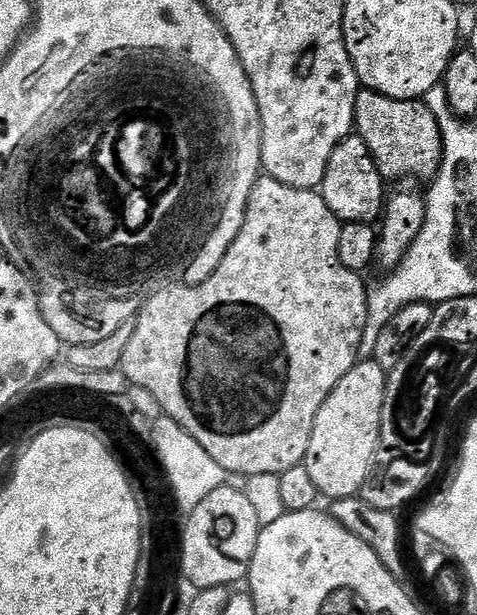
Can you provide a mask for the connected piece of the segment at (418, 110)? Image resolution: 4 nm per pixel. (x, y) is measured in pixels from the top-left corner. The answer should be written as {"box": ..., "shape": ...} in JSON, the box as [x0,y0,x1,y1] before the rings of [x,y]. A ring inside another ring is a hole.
{"box":[354,88,442,182],"shape":[[[362,88],[356,98],[354,111],[354,132],[368,146],[383,180],[406,182],[409,176],[418,180],[433,181],[440,170],[442,161],[442,135],[440,126],[424,100],[401,100],[388,98],[374,92],[371,88]]]}

